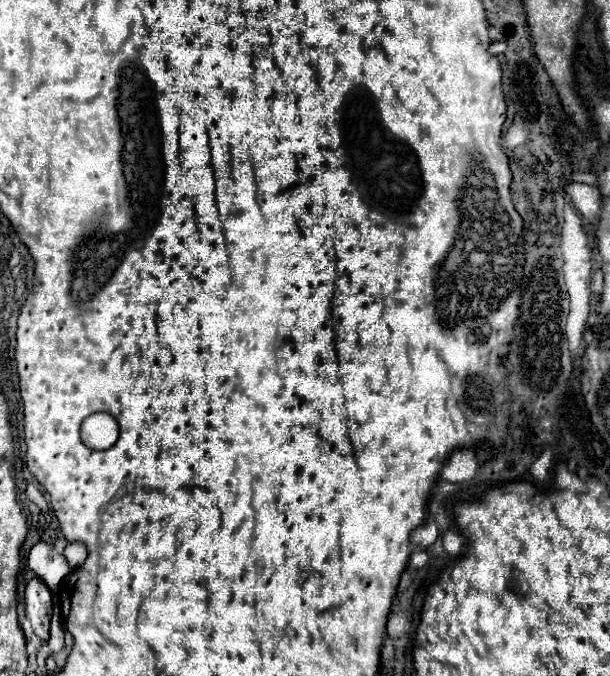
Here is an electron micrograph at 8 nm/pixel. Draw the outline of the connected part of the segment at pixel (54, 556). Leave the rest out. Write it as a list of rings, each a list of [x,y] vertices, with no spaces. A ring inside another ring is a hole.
[[[44,541],[36,543],[28,555],[28,569],[40,577],[52,591],[58,589],[60,581],[70,573],[70,567],[62,553]]]

